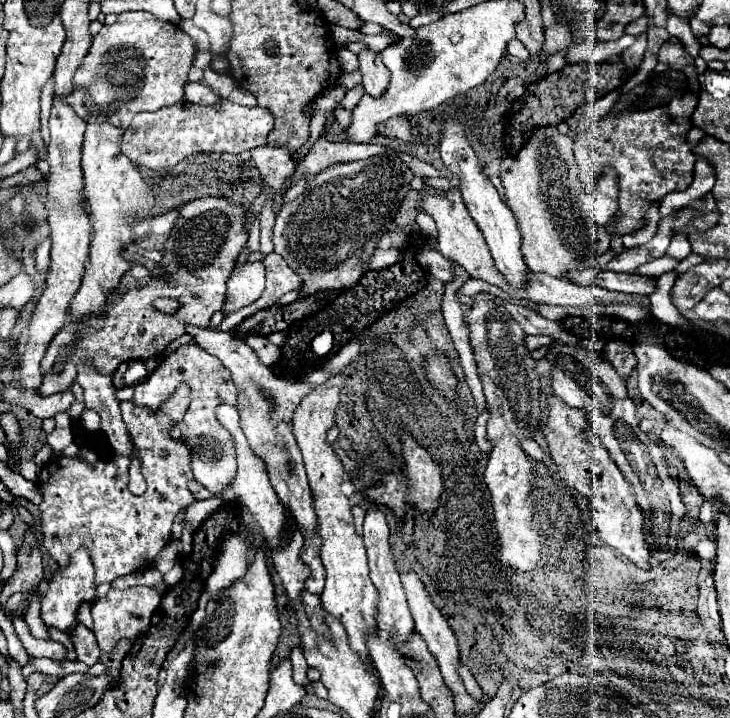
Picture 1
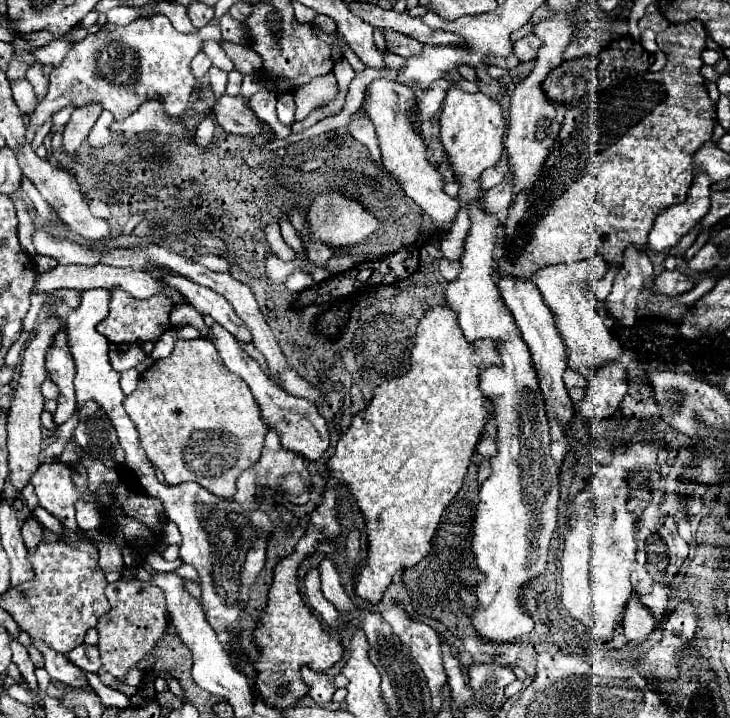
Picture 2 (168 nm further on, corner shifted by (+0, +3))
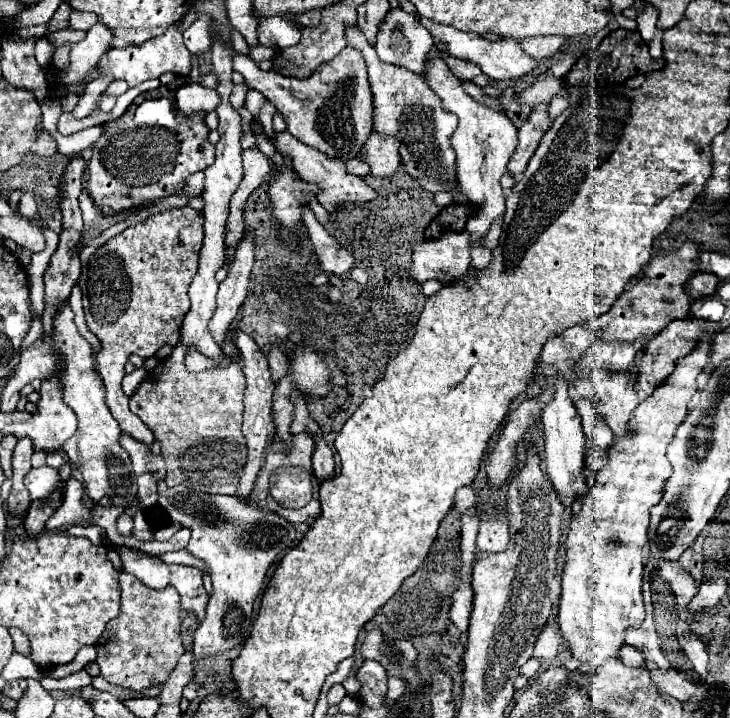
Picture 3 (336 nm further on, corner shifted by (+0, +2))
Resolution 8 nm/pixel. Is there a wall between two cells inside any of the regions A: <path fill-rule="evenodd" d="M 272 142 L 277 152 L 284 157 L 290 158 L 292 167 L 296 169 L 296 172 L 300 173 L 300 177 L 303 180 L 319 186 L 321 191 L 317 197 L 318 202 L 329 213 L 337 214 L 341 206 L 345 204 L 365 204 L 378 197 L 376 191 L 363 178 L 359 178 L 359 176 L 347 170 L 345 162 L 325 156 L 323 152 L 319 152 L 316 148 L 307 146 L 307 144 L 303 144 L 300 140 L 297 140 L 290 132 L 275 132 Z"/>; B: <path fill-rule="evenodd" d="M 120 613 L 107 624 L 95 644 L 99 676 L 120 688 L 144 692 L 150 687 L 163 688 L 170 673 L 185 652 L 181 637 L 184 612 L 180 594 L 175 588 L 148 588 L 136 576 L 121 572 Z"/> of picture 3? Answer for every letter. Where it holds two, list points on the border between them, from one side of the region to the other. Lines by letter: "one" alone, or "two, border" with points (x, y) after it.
A: one
B: one

